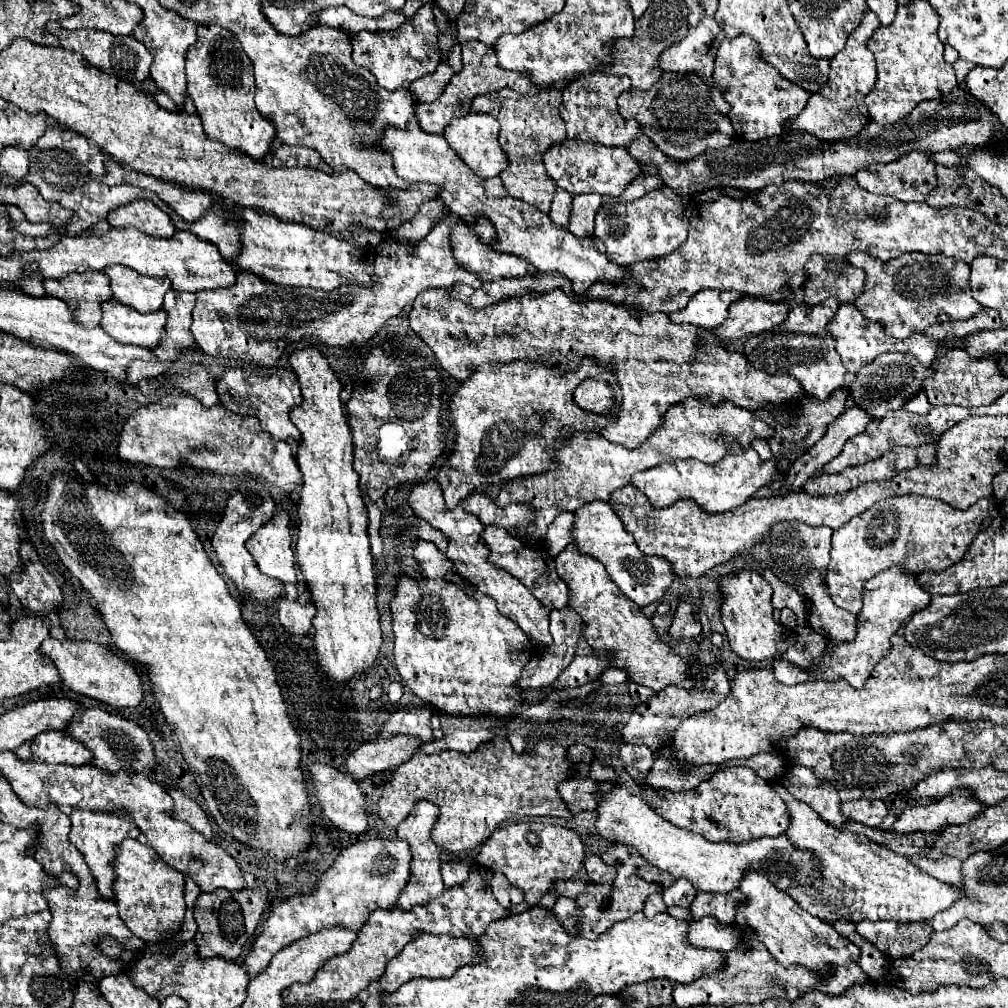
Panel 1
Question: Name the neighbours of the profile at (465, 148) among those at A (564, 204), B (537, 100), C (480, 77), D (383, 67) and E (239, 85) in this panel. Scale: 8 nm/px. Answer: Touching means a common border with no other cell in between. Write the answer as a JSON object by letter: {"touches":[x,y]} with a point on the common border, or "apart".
{"A":"apart","B":{"touches":[498,136]},"C":{"touches":[452,118]},"D":"apart","E":"apart"}

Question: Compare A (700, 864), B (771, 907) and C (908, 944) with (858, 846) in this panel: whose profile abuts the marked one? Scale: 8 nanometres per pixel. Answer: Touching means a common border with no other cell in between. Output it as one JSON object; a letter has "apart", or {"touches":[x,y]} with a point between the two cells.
{"A":{"touches":[803,852]},"B":{"touches":[806,910]},"C":{"touches":[890,920]}}

